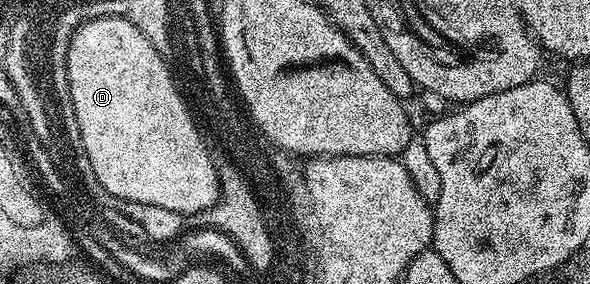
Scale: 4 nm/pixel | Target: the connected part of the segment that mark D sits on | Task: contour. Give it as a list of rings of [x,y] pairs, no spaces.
[[[90,17],[88,20],[80,22],[72,30],[70,39],[69,54],[66,59],[67,75],[69,76],[69,99],[73,101],[73,110],[77,113],[79,131],[82,135],[82,143],[86,147],[87,157],[91,161],[91,168],[95,171],[95,176],[99,183],[107,191],[117,196],[119,199],[134,200],[135,203],[154,204],[155,207],[167,208],[178,215],[184,213],[197,213],[200,209],[209,211],[218,200],[218,181],[216,169],[213,161],[209,157],[209,152],[203,144],[203,133],[198,128],[198,122],[194,114],[189,114],[189,109],[185,106],[183,98],[177,94],[177,85],[173,82],[173,77],[169,74],[170,66],[164,57],[157,53],[157,49],[146,39],[127,19],[122,17]]]

